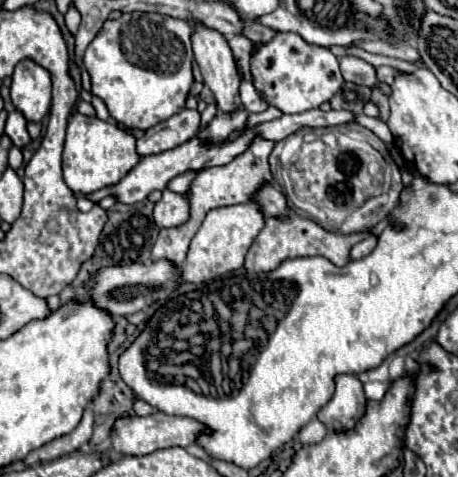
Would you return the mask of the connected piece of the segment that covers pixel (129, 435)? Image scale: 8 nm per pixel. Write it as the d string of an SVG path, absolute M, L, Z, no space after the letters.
M155 412L153 416L147 416L147 418L133 416L133 418L117 420L115 434L111 436L111 440L113 440L115 450L119 450L119 452L133 454L133 456L145 456L145 454L151 454L155 450L173 448L173 446L187 448L187 446L195 444L201 434L211 434L211 428L193 420L193 418L181 418L181 416L169 416L163 412Z

